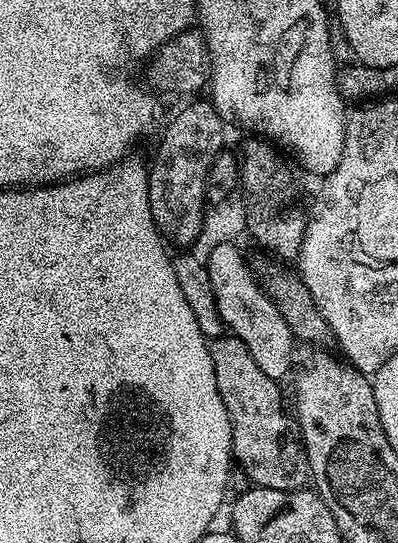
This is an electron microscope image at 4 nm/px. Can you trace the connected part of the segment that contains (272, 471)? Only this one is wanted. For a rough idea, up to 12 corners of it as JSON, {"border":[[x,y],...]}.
{"border":[[210,341],[231,455],[252,485],[308,483],[280,385],[249,346]]}

